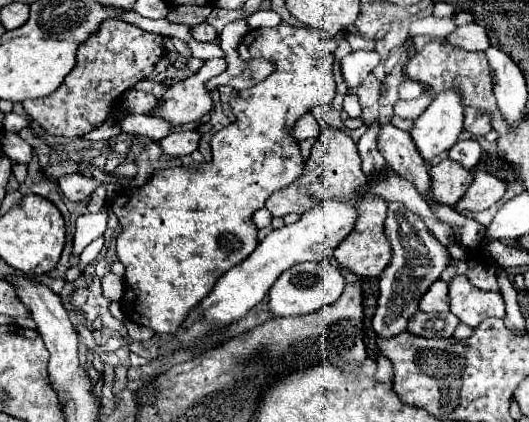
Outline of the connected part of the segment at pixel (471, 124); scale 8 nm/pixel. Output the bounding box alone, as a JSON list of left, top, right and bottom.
[464,107,492,137]

